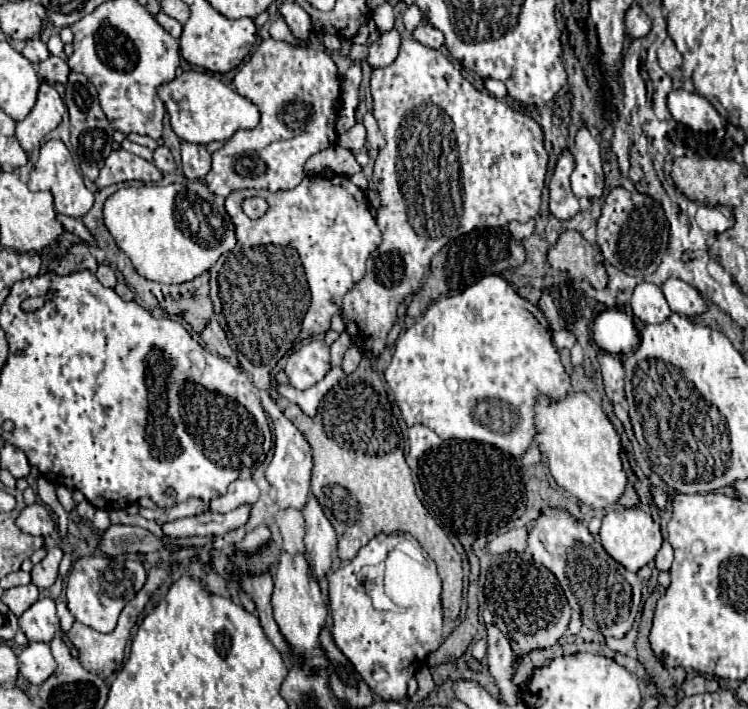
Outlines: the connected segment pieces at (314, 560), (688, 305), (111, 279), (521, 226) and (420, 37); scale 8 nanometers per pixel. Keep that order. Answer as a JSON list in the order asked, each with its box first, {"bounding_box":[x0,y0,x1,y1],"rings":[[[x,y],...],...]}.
[{"bounding_box":[303,495,337,579],"rings":[[[309,495],[303,507],[303,517],[305,517],[305,547],[307,547],[305,559],[313,575],[319,579],[327,575],[327,571],[331,569],[331,551],[337,547],[337,535],[313,495]]]},{"bounding_box":[661,277,705,317],"rings":[[[671,277],[663,283],[661,289],[663,289],[663,295],[673,313],[693,317],[693,315],[701,315],[705,311],[705,301],[703,301],[701,293],[697,295],[697,289],[691,287],[689,283]]]},{"bounding_box":[95,265,117,287],"rings":[[[99,265],[99,269],[97,269],[95,277],[97,277],[97,279],[99,279],[99,283],[101,283],[101,285],[105,285],[105,287],[115,287],[115,285],[117,285],[115,273],[113,273],[113,269],[111,269],[109,265]]]},{"bounding_box":[507,221,535,241],"rings":[[[511,221],[507,225],[507,231],[511,233],[511,237],[517,237],[517,241],[521,241],[519,237],[529,237],[535,229],[535,221],[527,221],[527,223],[517,223],[517,221]]]},{"bounding_box":[413,23,445,49],"rings":[[[421,23],[415,31],[413,31],[413,39],[419,41],[421,45],[429,47],[429,49],[441,49],[441,45],[445,43],[443,41],[443,33],[439,29],[433,29],[431,25],[427,23]]]}]

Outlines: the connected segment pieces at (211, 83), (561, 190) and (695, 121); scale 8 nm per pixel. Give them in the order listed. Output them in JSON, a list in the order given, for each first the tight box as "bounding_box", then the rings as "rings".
[{"bounding_box":[159,71,259,145],"rings":[[[187,71],[175,77],[171,83],[161,85],[159,95],[171,115],[171,127],[179,139],[209,145],[211,141],[227,141],[235,131],[253,129],[259,123],[259,109],[247,97],[239,95],[231,85],[227,85],[215,75],[205,71]]]},{"bounding_box":[549,151,579,221],"rings":[[[565,151],[555,167],[555,173],[549,183],[549,207],[553,217],[559,221],[567,221],[579,213],[579,201],[573,197],[573,191],[569,187],[569,177],[575,163],[571,157],[571,151]]]},{"bounding_box":[667,89,726,138],"rings":[[[685,89],[671,91],[667,105],[669,105],[669,111],[671,111],[673,119],[679,121],[679,123],[683,123],[683,125],[687,125],[694,133],[713,133],[716,138],[716,131],[725,128],[726,132],[726,120],[715,111],[715,107],[709,103],[709,99],[705,99],[699,93],[689,93]]]}]

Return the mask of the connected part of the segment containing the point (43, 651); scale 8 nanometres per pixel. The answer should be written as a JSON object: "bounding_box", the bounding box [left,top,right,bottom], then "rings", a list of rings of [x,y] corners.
{"bounding_box":[19,641,57,685],"rings":[[[31,641],[19,653],[19,673],[33,685],[41,685],[47,681],[57,669],[57,663],[51,655],[47,643]]]}

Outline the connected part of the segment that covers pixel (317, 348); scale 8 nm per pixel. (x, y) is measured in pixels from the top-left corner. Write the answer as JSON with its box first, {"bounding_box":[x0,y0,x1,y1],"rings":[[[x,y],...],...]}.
{"bounding_box":[285,339,329,389],"rings":[[[311,339],[297,349],[287,365],[285,373],[289,377],[289,385],[295,389],[307,389],[319,383],[329,371],[329,347],[323,339]]]}

